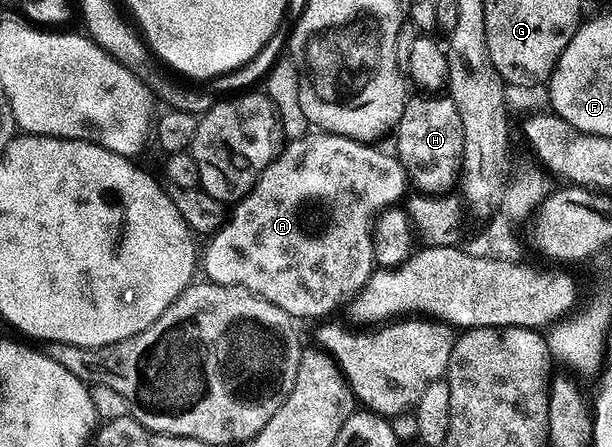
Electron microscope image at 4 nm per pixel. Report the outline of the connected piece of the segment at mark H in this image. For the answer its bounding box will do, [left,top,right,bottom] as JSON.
[396,94,464,194]

